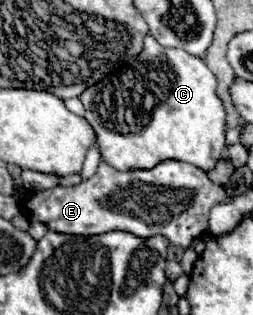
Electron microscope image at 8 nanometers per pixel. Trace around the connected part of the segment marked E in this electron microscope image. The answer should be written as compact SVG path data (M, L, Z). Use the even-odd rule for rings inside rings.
M101 160L95 176L83 180L77 186L55 186L51 190L31 192L31 196L25 202L25 210L29 212L29 220L47 224L49 230L61 232L61 234L93 236L93 234L103 234L103 232L111 232L111 230L131 232L139 238L163 234L165 238L169 238L171 244L175 244L179 248L189 248L191 240L195 240L207 232L209 210L215 204L227 202L227 200L229 198L227 198L223 186L215 186L201 168L187 164L187 162L163 160L149 170L135 168L135 170L121 172L121 170L111 168L105 160Z

